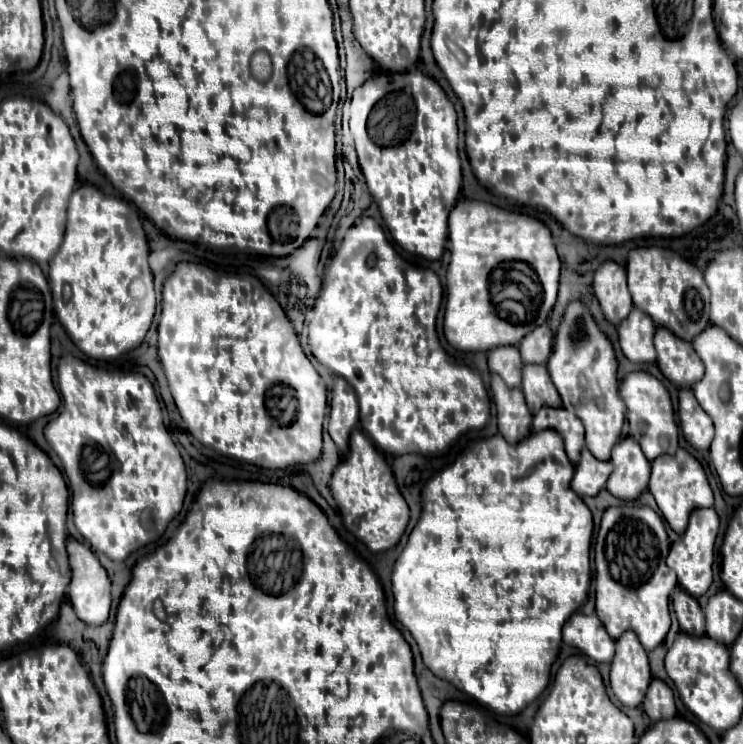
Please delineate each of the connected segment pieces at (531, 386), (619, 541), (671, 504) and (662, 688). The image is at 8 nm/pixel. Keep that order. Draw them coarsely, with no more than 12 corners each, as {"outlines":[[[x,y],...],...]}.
{"outlines":[[[524,365],[522,391],[532,413],[562,407],[546,365]],[[646,505],[604,511],[596,615],[646,651],[670,629],[670,539]],[[684,449],[652,463],[648,489],[682,535],[714,507],[702,465]],[[652,679],[642,703],[652,721],[676,715],[672,689]]]}

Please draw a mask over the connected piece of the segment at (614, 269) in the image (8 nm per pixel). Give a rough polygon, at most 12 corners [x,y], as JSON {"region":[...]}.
{"region":[[604,261],[592,289],[604,317],[620,325],[632,309],[624,267]]}

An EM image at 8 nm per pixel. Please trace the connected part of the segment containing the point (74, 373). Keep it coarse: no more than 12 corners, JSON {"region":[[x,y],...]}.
{"region":[[58,363],[44,437],[94,553],[180,513],[186,467],[140,373]]}

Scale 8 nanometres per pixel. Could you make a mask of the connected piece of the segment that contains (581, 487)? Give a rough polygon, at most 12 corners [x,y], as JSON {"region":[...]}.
{"region":[[582,449],[570,487],[594,497],[604,489],[610,461],[598,461]]}

